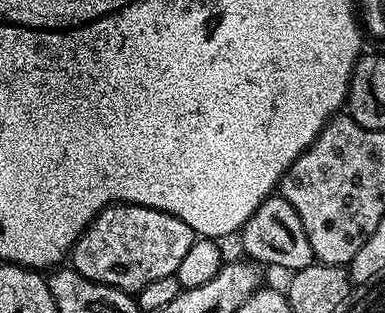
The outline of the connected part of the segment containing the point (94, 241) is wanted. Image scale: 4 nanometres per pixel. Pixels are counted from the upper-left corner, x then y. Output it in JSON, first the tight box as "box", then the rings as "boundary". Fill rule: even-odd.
{"box":[70,203,193,294],"boundary":[[[118,203],[102,209],[92,219],[71,249],[70,260],[72,256],[71,263],[86,279],[136,294],[150,282],[158,282],[158,278],[175,276],[193,239],[192,228],[169,212]]]}

